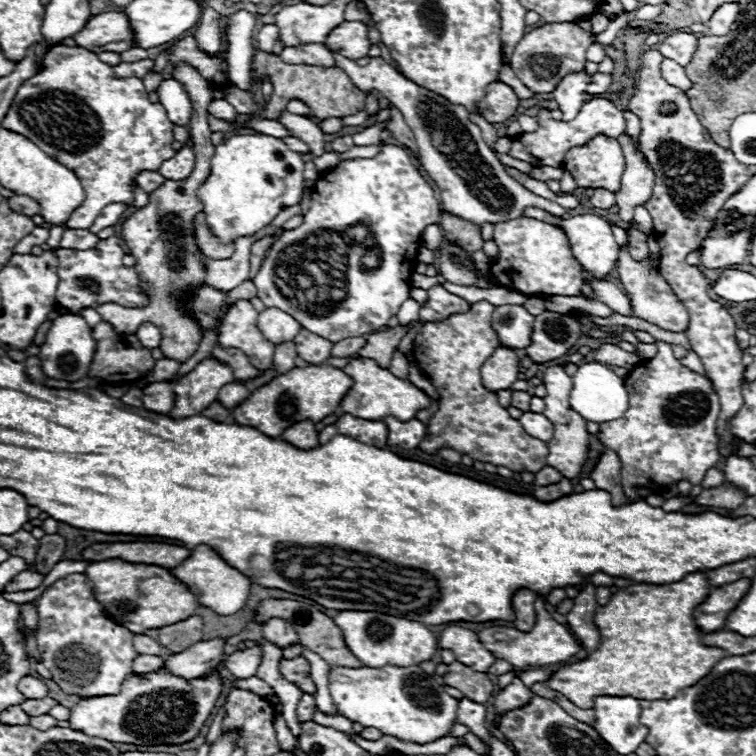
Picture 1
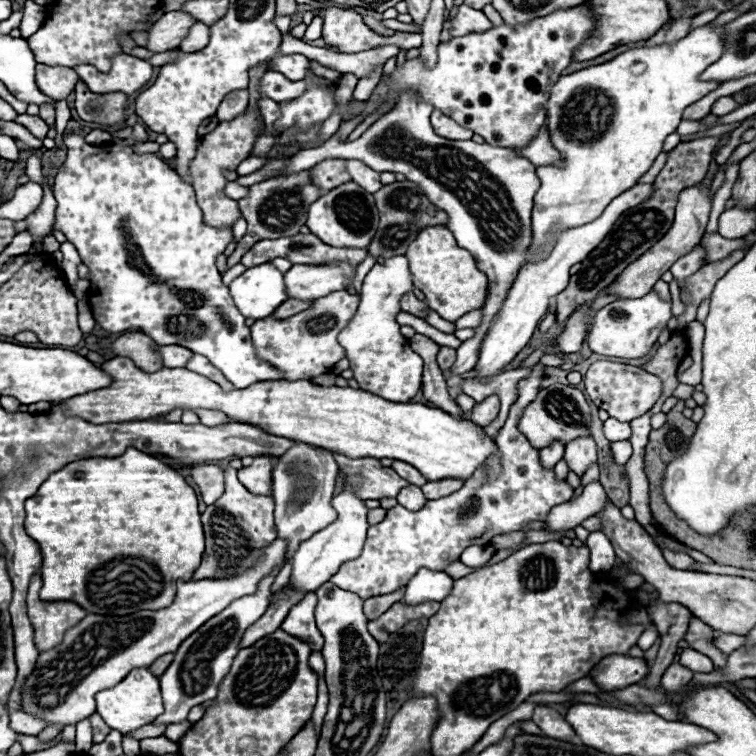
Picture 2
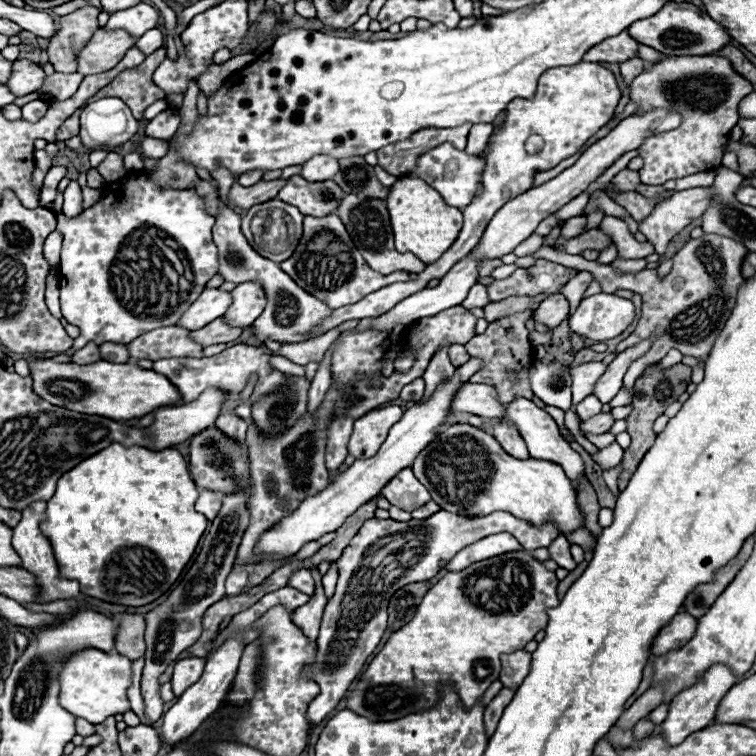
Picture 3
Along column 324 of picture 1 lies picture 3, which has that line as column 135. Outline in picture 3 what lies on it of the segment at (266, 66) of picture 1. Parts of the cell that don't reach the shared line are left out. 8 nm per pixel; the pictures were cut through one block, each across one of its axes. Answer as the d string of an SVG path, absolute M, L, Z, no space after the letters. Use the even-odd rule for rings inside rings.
M158 48L140 66L124 70L96 94L98 100L104 96L116 96L124 100L124 104L128 104L136 120L142 120L144 110L156 100L162 100L166 96L164 90L156 88L156 84L152 82L152 72L164 60L164 56L166 56L166 48Z

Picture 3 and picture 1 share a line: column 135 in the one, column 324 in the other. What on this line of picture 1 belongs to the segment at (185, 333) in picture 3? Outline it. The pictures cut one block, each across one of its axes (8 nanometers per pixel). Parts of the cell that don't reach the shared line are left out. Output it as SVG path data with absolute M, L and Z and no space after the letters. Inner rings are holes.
M300 330L296 334L296 338L292 340L296 344L296 352L302 360L306 360L308 364L322 364L330 358L330 350L332 350L332 342L324 340L308 330Z

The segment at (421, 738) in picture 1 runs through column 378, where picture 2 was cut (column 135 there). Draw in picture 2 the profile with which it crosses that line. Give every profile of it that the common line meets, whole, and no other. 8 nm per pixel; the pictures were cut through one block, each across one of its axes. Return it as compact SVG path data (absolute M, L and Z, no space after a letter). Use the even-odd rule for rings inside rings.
M134 668L114 688L100 690L96 694L96 706L98 706L96 712L104 718L104 722L112 730L118 730L122 734L134 732L144 724L152 724L152 720L156 720L156 716L160 716L164 712L164 702L160 696L160 680L148 668Z

